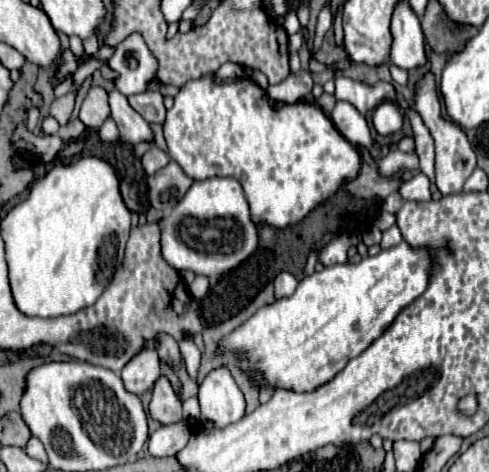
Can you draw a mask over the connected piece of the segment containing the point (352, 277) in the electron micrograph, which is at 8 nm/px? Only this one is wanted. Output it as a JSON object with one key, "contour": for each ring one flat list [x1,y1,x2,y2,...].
{"contour":[[400,242,394,248,382,250,376,256,366,256,358,264,336,264,328,266,322,272,314,272,306,276,296,292,290,298,274,300,272,304,260,308,252,318,248,318,242,326,238,326,230,336,226,336,220,344,222,350,230,350,240,354,246,352,246,360,242,360,242,368,256,370,258,380,262,384,270,384,274,388,290,388,298,392,310,392,324,382,332,380,348,360,366,350,396,318,396,314,408,306,414,298,418,298,428,282,430,270,436,264,436,258,428,246,408,246,408,242]]}

